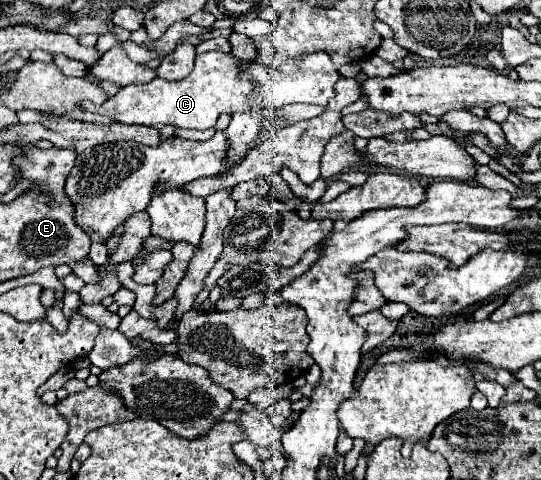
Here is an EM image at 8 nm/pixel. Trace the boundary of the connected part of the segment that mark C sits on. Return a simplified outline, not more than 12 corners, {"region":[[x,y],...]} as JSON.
{"region":[[199,53],[187,79],[123,87],[83,109],[119,123],[211,129],[221,113],[327,105],[339,73]]}

